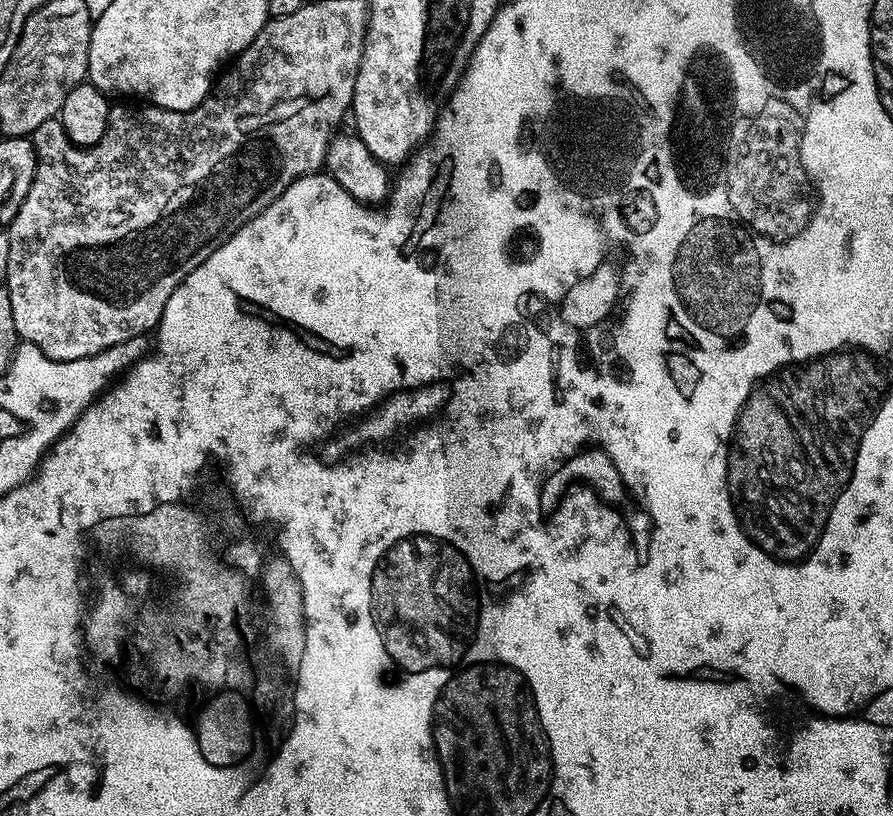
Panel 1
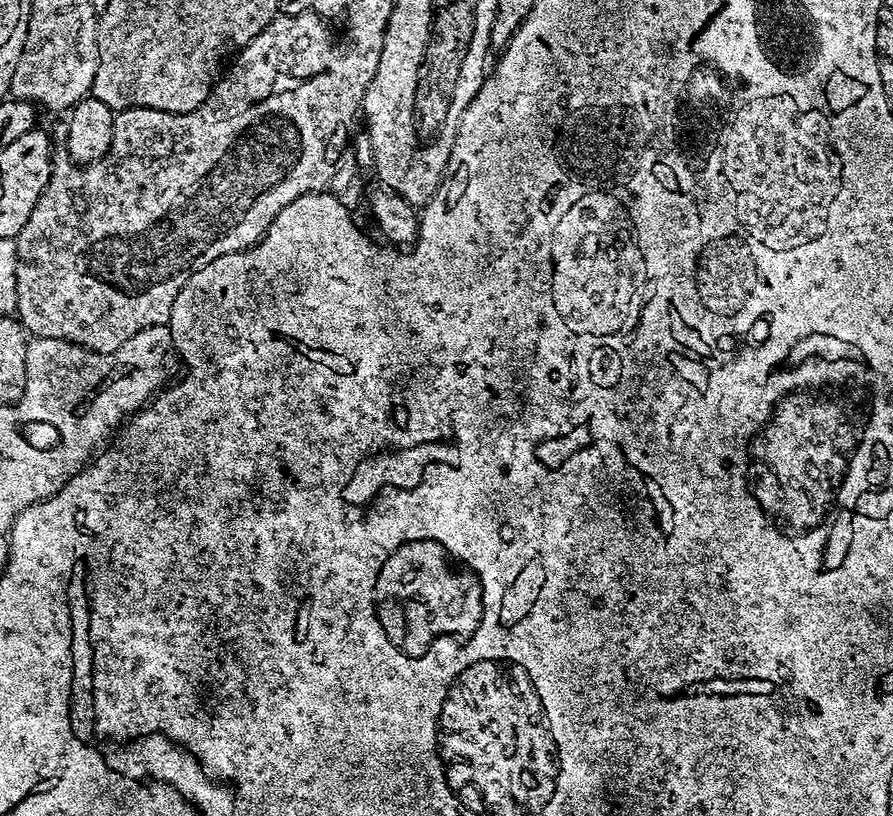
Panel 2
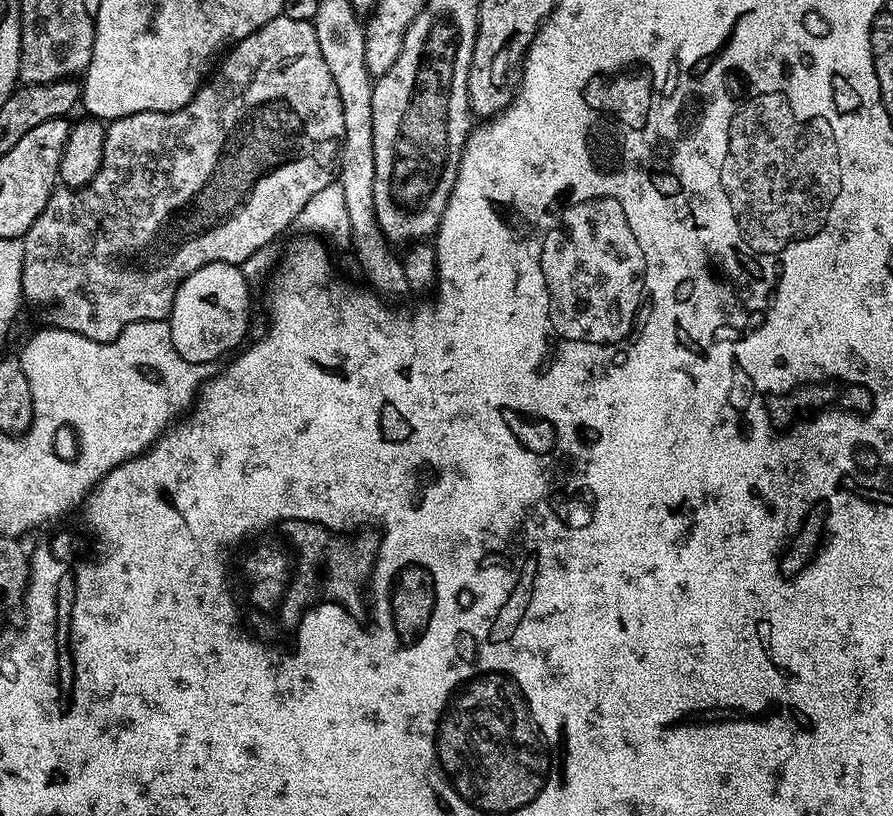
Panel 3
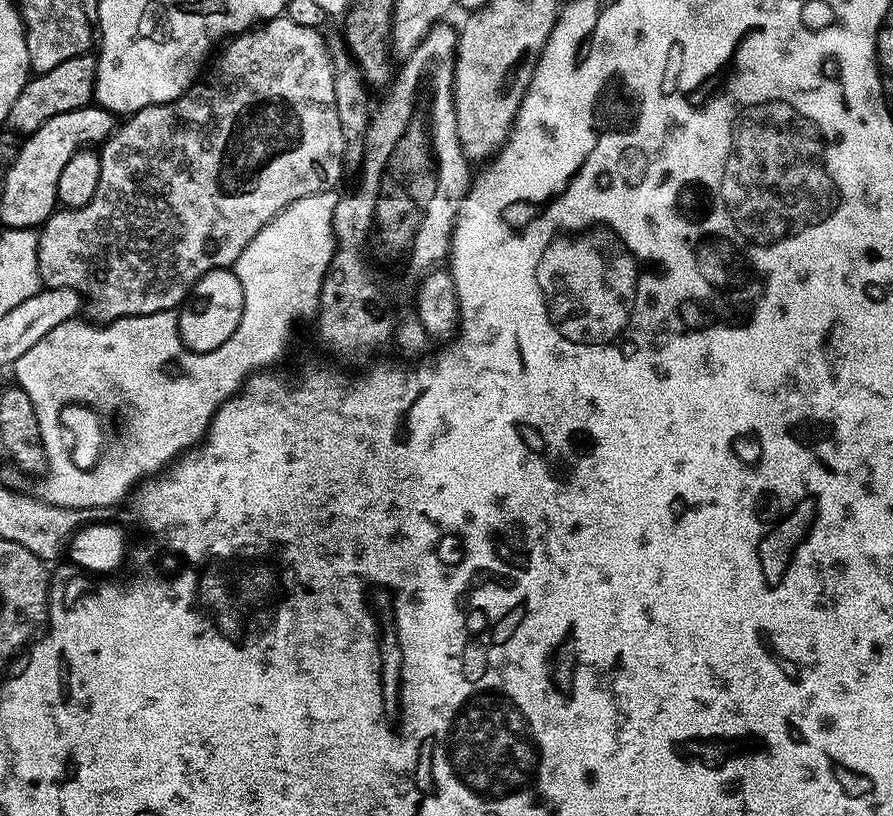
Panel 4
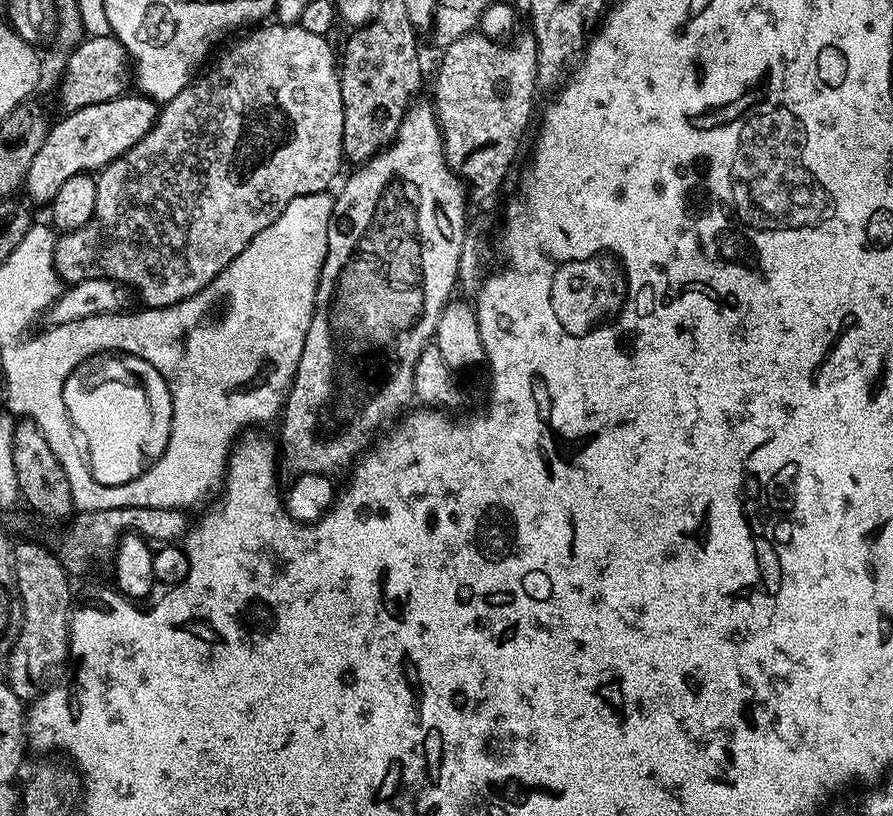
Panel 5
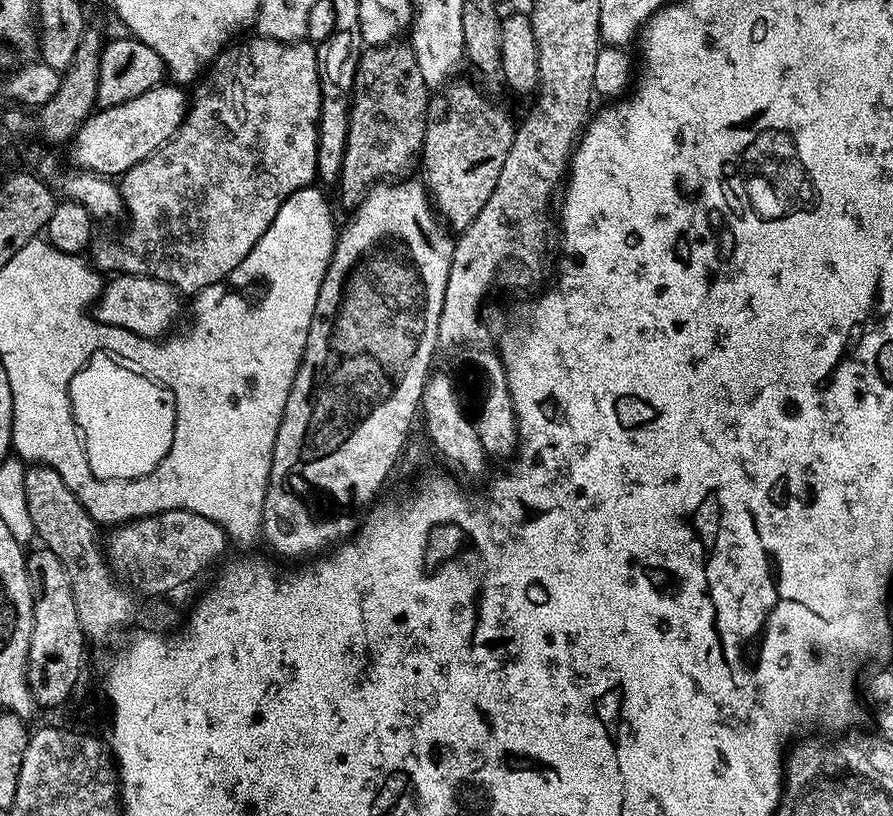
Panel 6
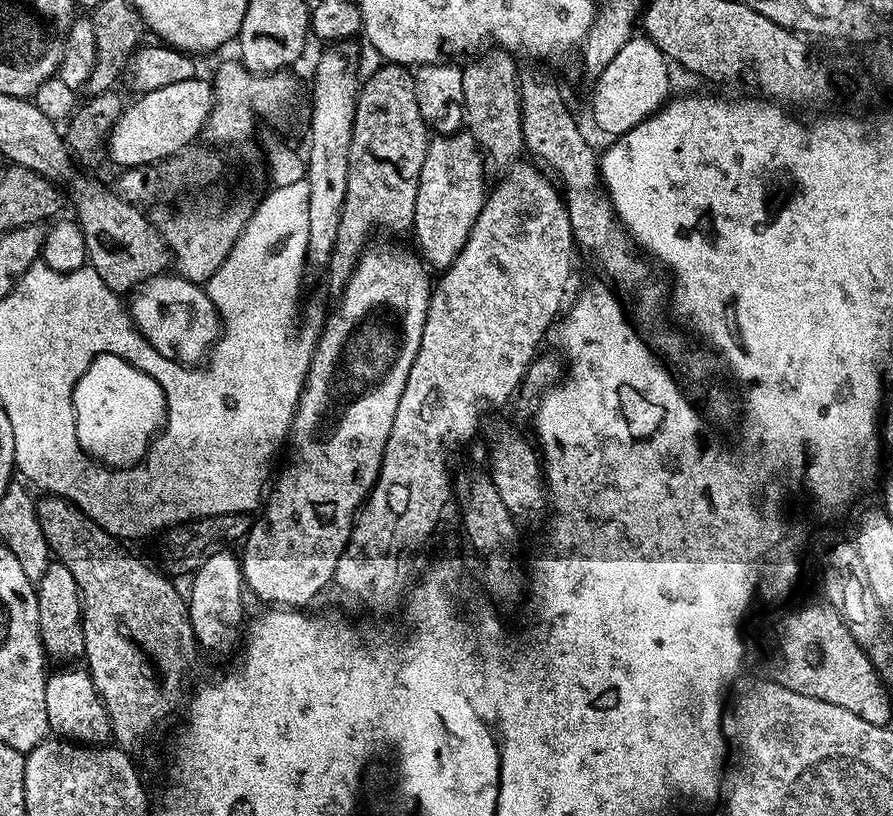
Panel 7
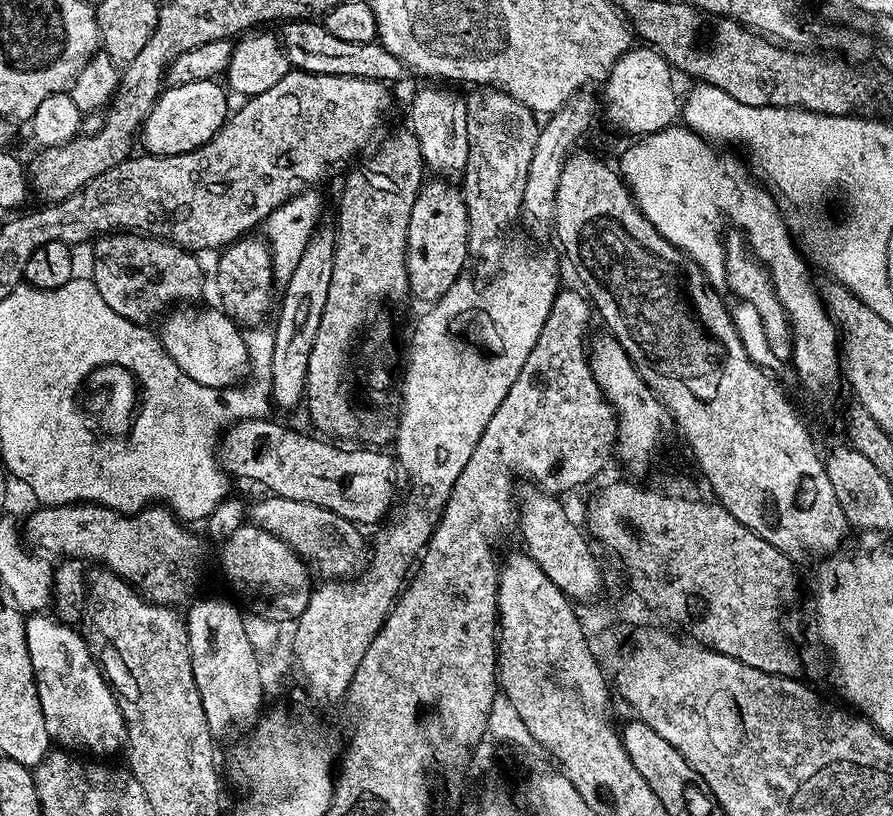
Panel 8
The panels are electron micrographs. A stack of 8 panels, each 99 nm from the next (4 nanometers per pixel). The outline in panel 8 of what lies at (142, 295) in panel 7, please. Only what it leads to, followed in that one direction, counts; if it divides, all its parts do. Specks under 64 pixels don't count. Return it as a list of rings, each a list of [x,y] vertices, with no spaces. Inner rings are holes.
[[[176,306],[159,324],[158,335],[166,354],[170,354],[170,358],[174,358],[176,365],[194,378],[194,382],[211,388],[231,388],[245,379],[250,368],[248,341],[241,325],[219,307],[196,309],[196,306]]]

